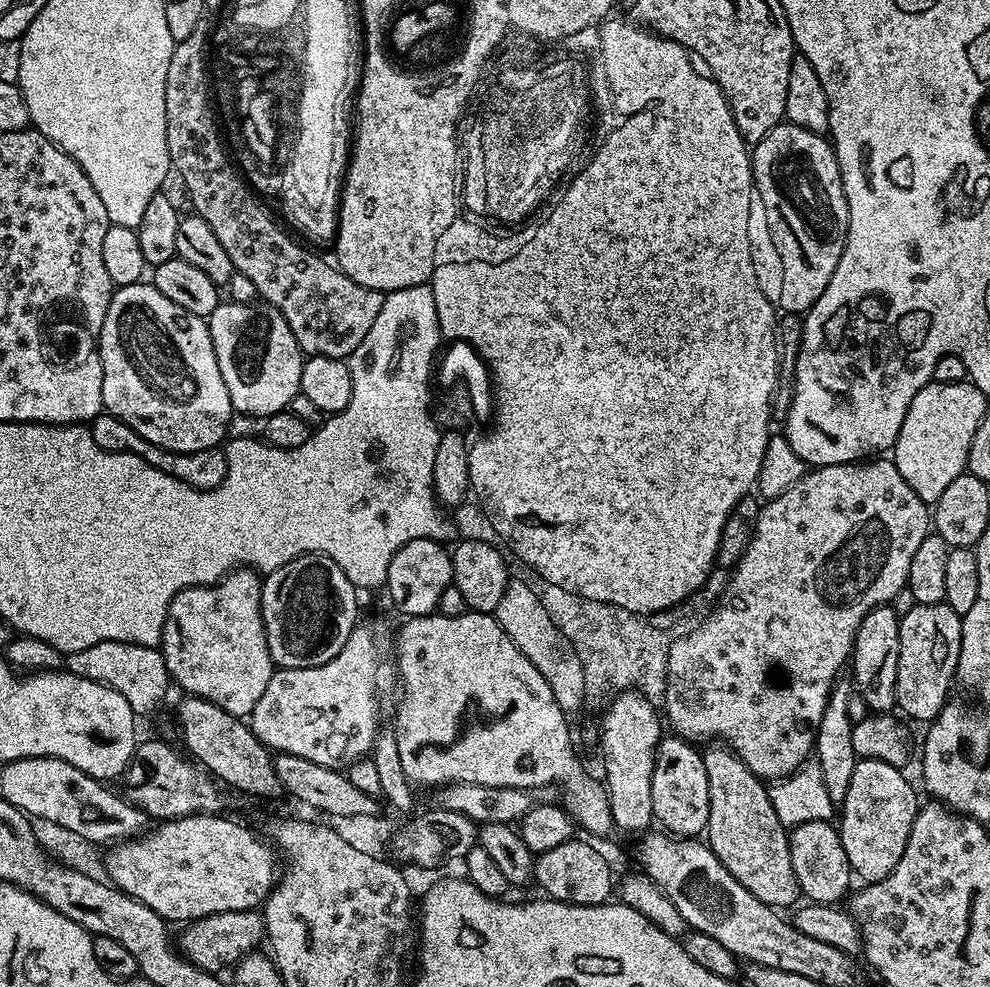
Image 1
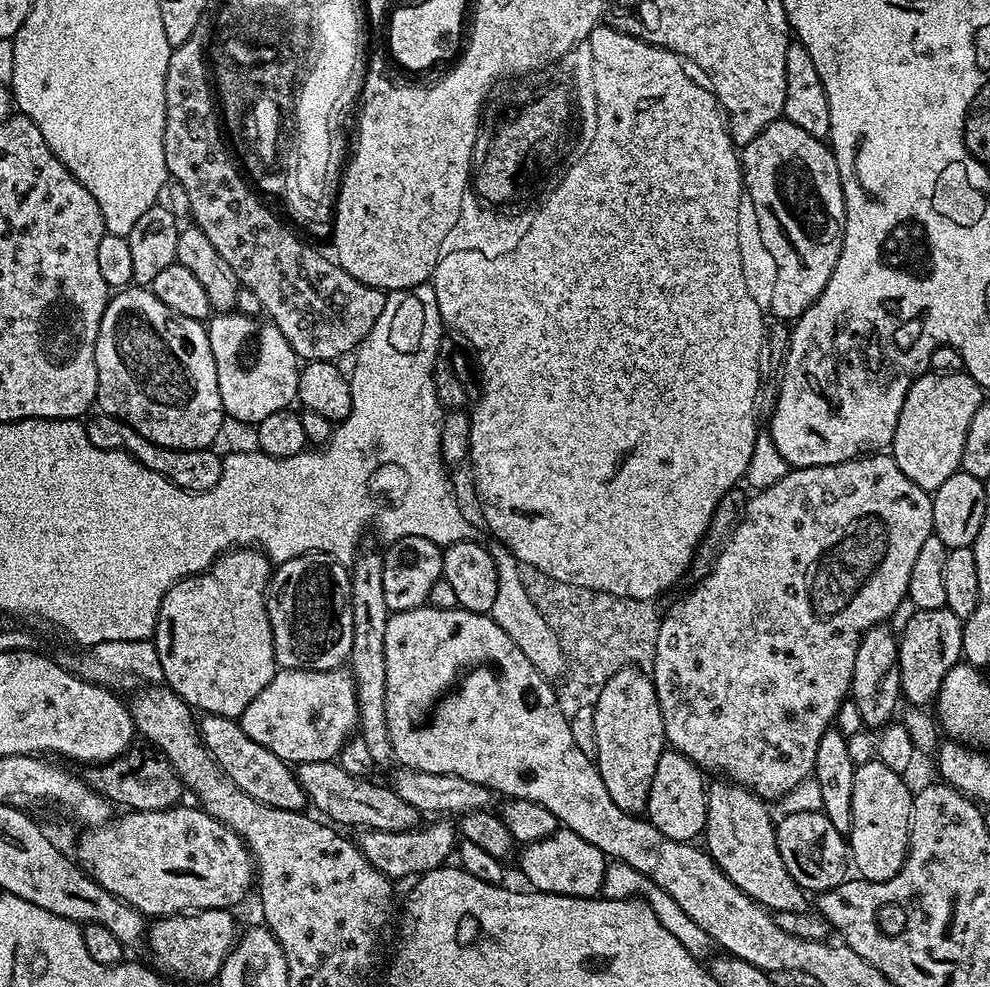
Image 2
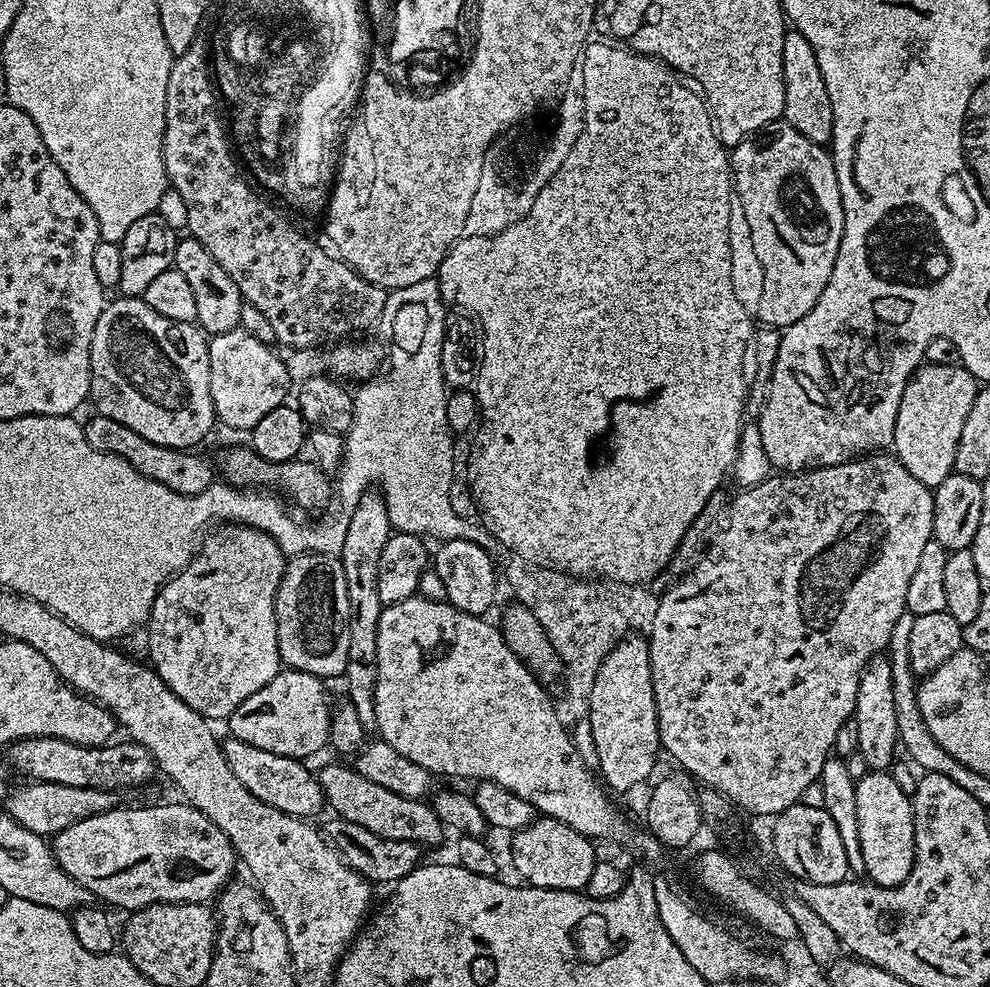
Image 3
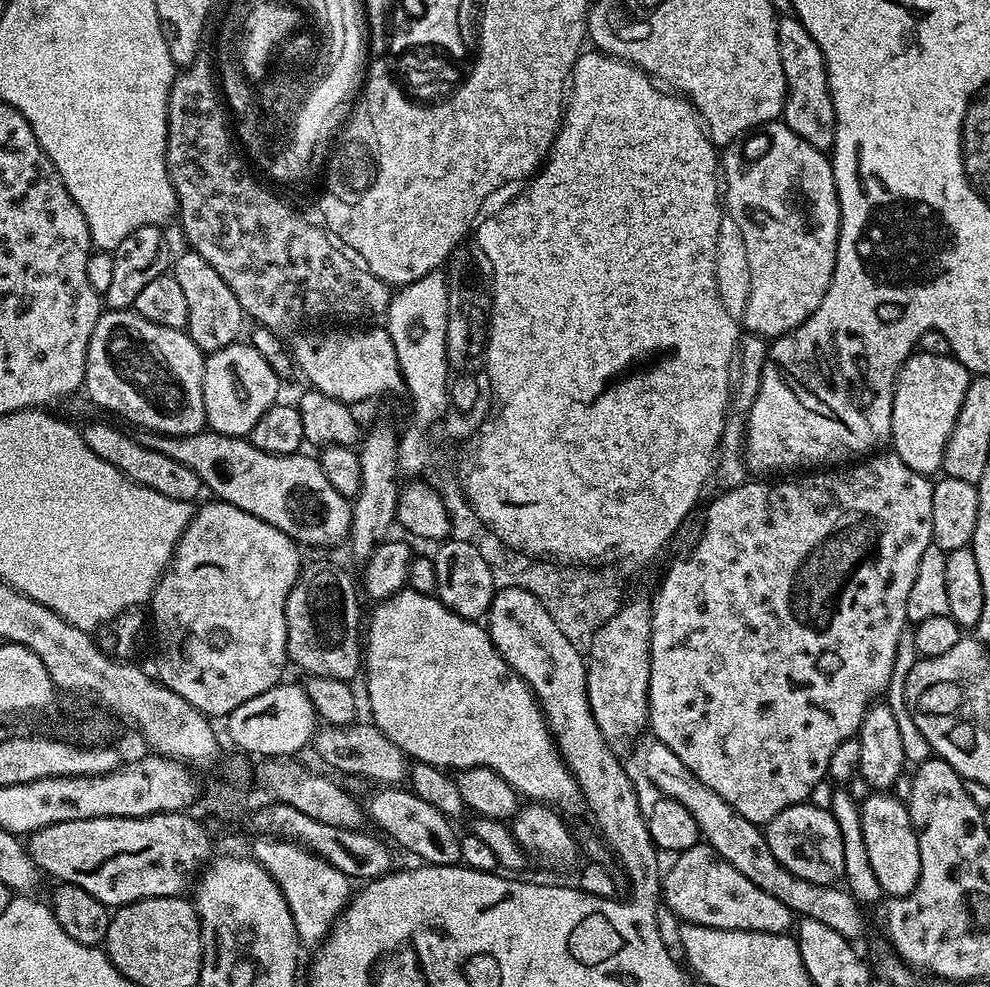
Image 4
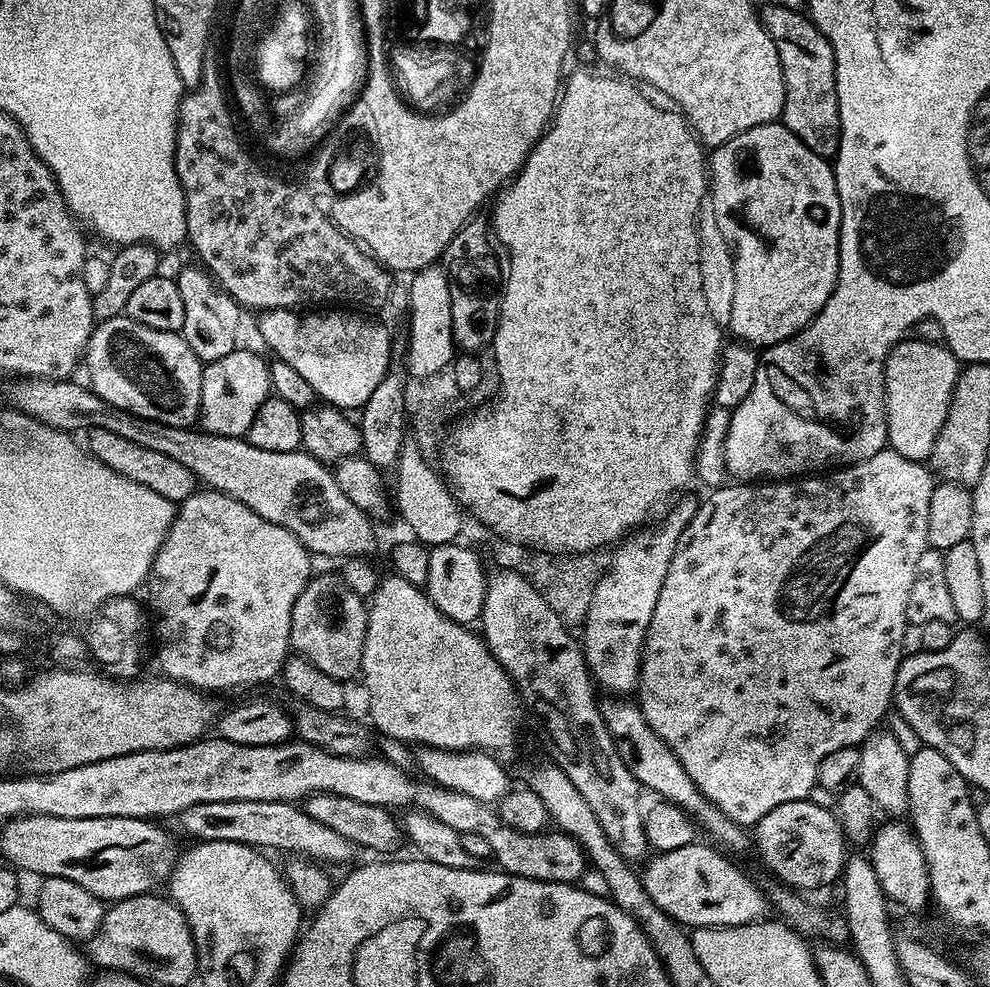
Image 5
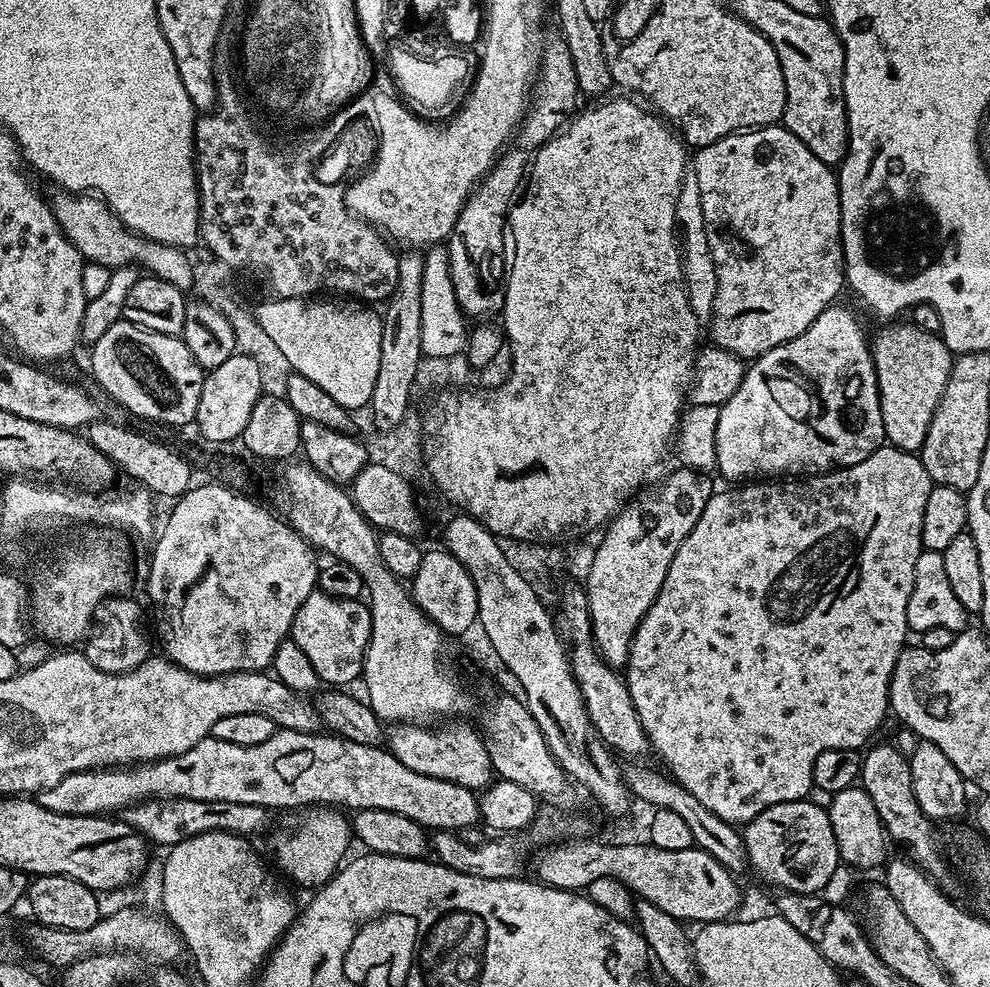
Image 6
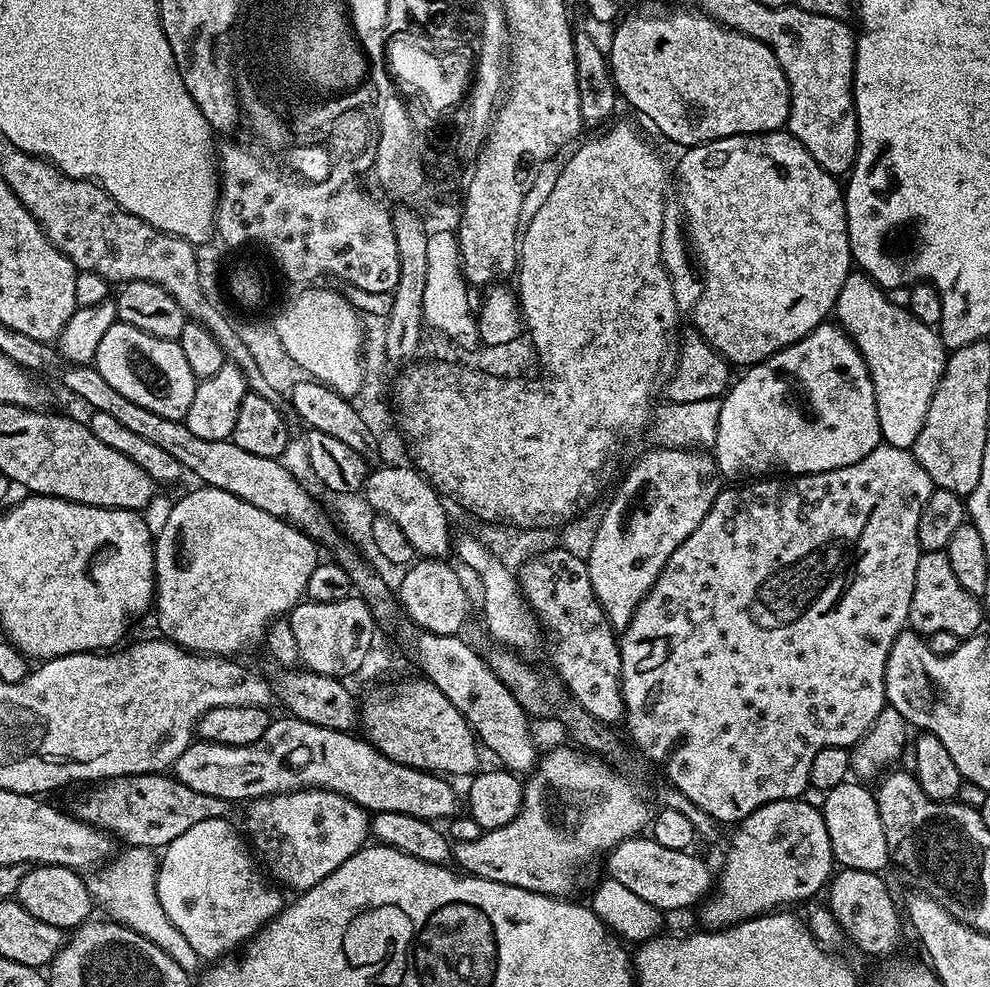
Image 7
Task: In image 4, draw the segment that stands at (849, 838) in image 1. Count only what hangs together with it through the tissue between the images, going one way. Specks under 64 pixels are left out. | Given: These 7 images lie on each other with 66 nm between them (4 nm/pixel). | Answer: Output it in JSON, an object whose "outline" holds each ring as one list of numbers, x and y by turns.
{"outline":[[876,790,865,797,860,804,862,838,866,838,866,854,878,886,885,897,908,896,918,882,920,855,916,827,908,813,907,803,888,790]]}

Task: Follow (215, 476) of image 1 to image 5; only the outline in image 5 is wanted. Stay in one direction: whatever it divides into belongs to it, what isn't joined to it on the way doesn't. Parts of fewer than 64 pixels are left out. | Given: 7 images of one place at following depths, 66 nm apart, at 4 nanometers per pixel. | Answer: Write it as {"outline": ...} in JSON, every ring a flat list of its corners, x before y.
{"outline":[[89,428,86,432,86,448,98,462,102,462,110,470,122,474,122,478,130,478,130,482,138,482,138,486,146,486,146,490,154,490,154,494,162,494,162,498,173,502,182,502,197,491,196,475,186,466,174,462,166,454,158,454,158,450,146,450,146,446,137,446,134,442,114,434,110,430]]}

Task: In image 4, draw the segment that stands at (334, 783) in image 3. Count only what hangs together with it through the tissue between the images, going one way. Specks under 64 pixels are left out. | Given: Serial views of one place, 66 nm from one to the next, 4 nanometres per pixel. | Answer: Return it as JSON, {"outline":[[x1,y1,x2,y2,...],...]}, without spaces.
{"outline":[[384,786,379,790,381,792,374,793,366,803,366,816,371,823,373,820,381,828,379,831,393,845,401,844,410,855,417,856,420,859,417,861,424,864,460,864,458,832,452,829,453,821,449,817,424,802,407,787]]}

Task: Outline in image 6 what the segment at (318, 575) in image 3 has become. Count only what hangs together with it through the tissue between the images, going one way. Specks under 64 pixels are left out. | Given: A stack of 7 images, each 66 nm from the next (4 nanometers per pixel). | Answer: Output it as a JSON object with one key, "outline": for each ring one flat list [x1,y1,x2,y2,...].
{"outline":[[317,590,302,602,292,623,290,638,310,658,310,666,314,666,325,685,348,686,351,680,361,679,371,629,372,614,367,603,359,599,343,600]]}

